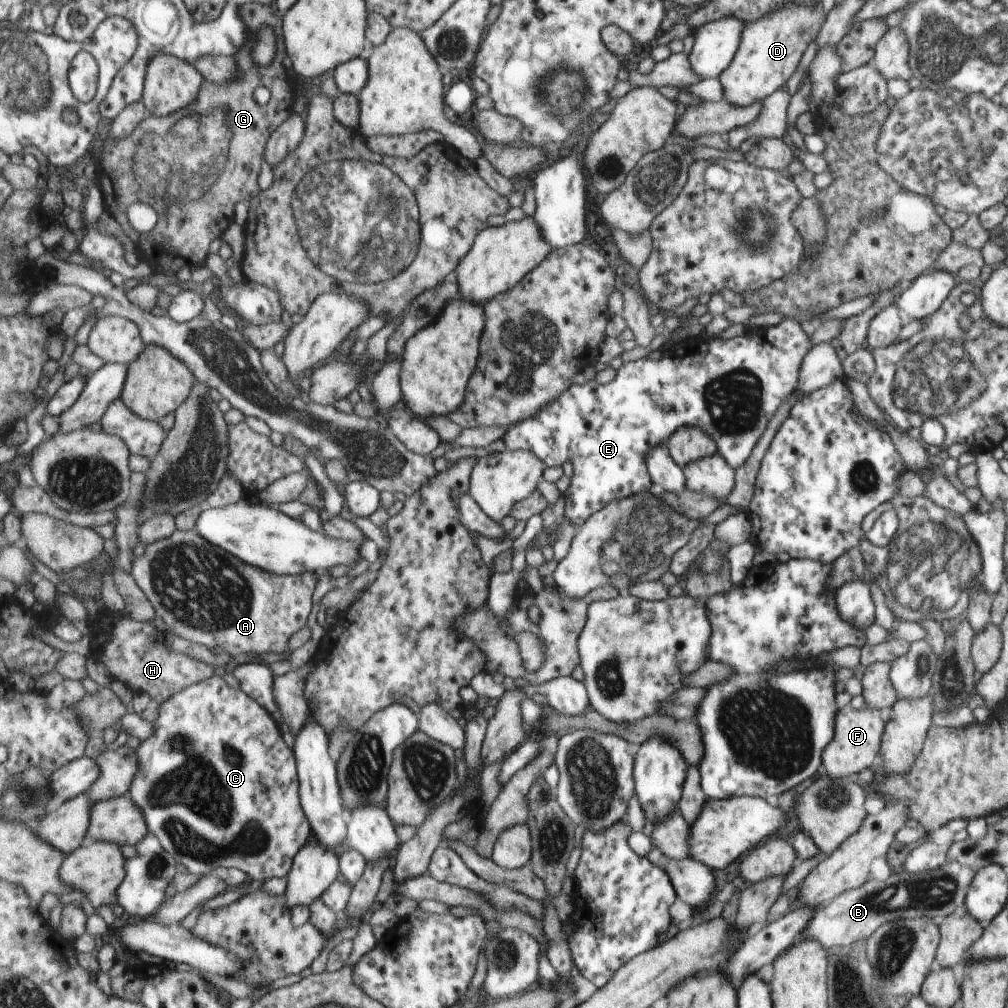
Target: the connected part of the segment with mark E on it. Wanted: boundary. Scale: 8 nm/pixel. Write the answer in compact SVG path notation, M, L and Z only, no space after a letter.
M784 318L782 322L769 327L760 327L748 329L747 333L743 336L736 336L731 339L714 339L710 342L684 342L684 344L676 344L670 348L668 356L661 356L660 360L651 360L648 357L636 361L629 361L622 363L621 367L617 370L617 375L612 382L601 385L594 378L581 380L574 383L569 389L566 389L556 401L550 405L544 405L533 417L527 418L525 421L518 423L512 427L506 435L503 436L502 441L507 445L508 450L531 450L538 458L546 459L546 466L560 466L564 463L573 464L573 475L568 489L564 493L565 497L565 518L573 522L580 528L588 517L592 517L600 509L604 508L610 502L635 495L636 493L643 493L648 491L652 482L649 471L646 468L644 455L650 448L658 444L668 442L668 438L672 436L676 429L682 428L684 425L697 426L703 431L706 431L717 442L718 453L720 453L735 470L742 466L746 459L750 456L754 445L760 440L760 436L764 432L766 425L770 422L772 416L778 406L782 404L782 400L786 400L794 390L796 384L799 384L799 376L801 374L803 362L806 356L811 352L813 342L811 336L808 335L800 323L794 319Z

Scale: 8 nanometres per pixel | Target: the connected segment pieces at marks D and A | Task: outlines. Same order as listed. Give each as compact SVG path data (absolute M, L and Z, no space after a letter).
M790 1L746 24L732 62L719 76L724 89L723 100L741 107L748 106L754 101L763 101L782 88L825 22L824 13L816 5Z
M198 530L181 531L174 536L146 546L144 555L134 561L133 572L138 584L149 594L157 613L167 623L169 632L189 641L221 647L230 655L286 652L292 636L308 624L314 612L314 594L320 582L317 572L301 575L277 575L258 568L233 555L224 547L210 542Z

